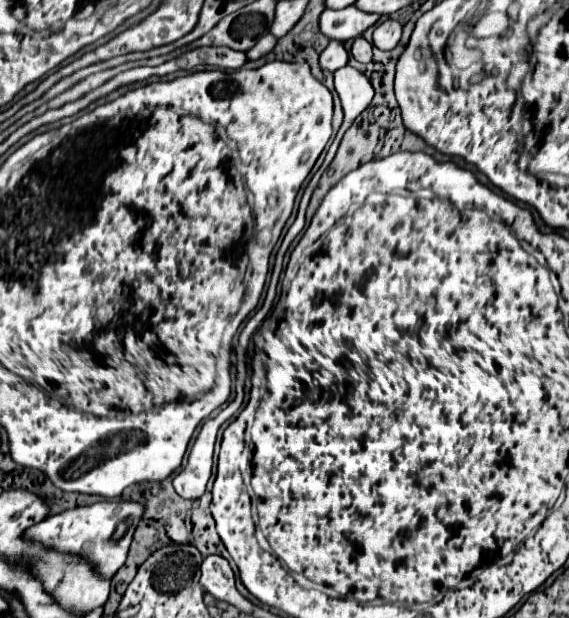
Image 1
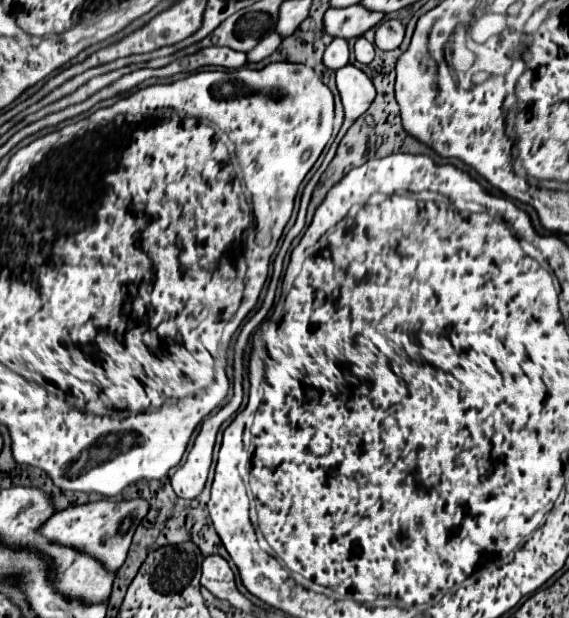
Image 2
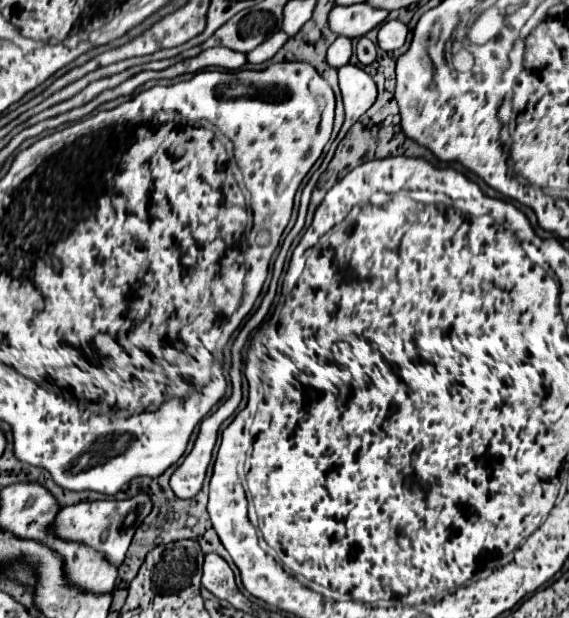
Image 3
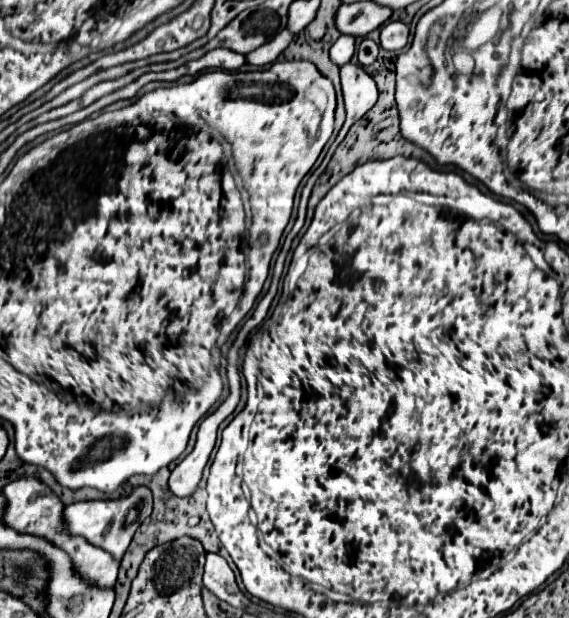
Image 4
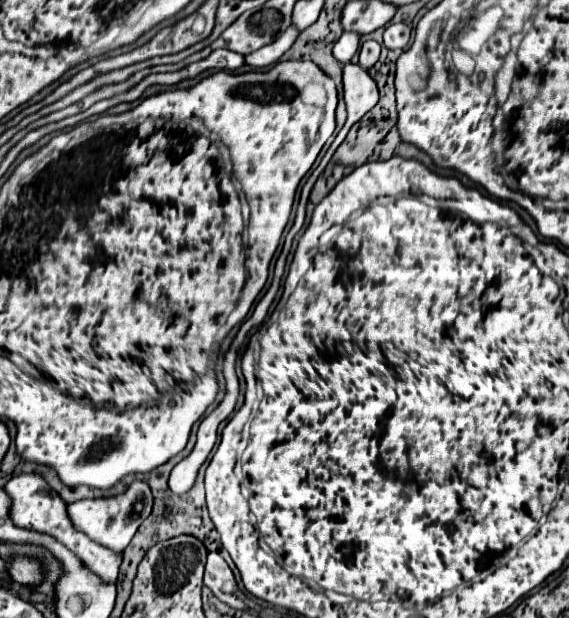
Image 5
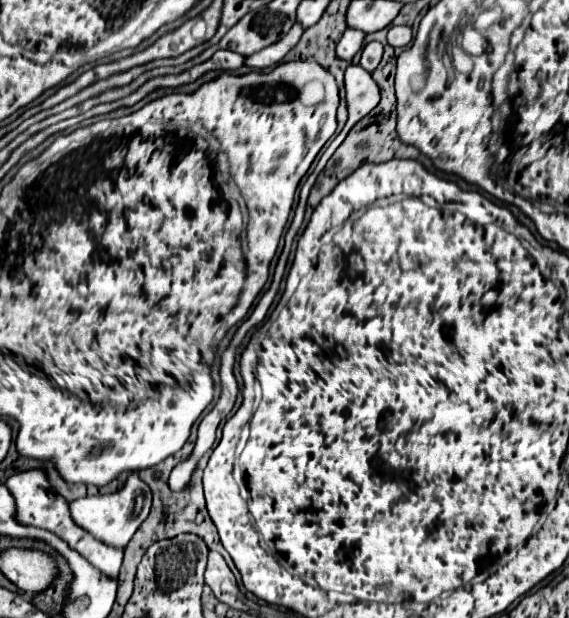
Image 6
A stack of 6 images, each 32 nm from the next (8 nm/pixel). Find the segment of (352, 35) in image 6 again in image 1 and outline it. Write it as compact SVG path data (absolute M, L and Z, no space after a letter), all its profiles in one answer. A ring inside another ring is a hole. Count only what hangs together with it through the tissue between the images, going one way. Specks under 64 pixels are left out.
M332 40L328 48L320 54L320 66L330 72L336 72L338 68L346 66L346 62L348 62L348 50L340 40Z

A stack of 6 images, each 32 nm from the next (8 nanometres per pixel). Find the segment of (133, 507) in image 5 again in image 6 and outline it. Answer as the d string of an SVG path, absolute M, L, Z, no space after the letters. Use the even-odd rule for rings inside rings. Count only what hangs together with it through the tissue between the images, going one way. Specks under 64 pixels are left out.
M132 472L128 474L124 486L114 494L78 498L70 504L70 510L72 510L72 518L76 518L76 524L92 532L98 540L108 540L108 544L120 544L120 548L124 548L138 530L138 526L142 524L142 520L146 520L150 506L152 506L152 492L148 484L142 482L136 472Z

